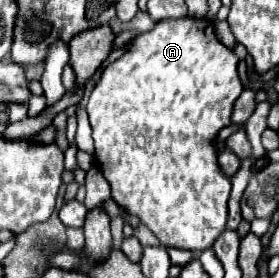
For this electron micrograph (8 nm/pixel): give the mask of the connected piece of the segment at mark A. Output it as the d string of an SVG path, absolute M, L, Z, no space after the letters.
M191 16L159 20L159 22L155 22L155 26L149 32L139 34L133 40L129 40L125 48L127 48L127 52L103 70L103 74L101 74L101 78L99 78L97 86L93 88L91 98L87 102L87 114L89 114L89 122L91 122L91 128L93 128L93 140L95 140L95 160L101 168L103 176L111 184L111 198L123 210L127 210L131 216L137 216L161 240L161 244L167 246L167 248L173 246L173 248L191 250L191 252L203 252L207 248L213 248L215 240L227 228L225 226L227 224L227 200L229 200L229 192L231 192L229 178L219 170L213 140L215 140L217 132L223 126L231 124L229 116L231 116L233 102L237 100L237 96L243 90L241 78L237 74L239 58L225 44L219 42L219 38L215 36L215 28L213 28L211 20L197 20L197 18L191 18Z

